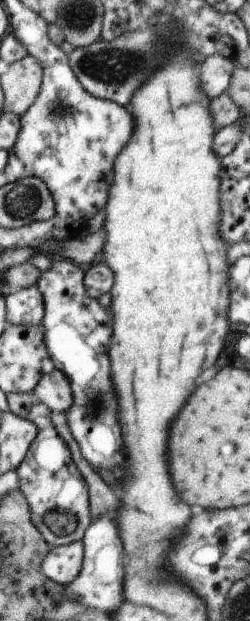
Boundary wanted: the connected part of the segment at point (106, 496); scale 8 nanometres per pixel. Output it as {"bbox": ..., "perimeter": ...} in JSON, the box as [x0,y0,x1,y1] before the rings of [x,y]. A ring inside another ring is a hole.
{"bbox":[51,413,121,519],"perimeter":[[[51,413],[51,421],[59,433],[59,437],[69,445],[71,449],[71,457],[79,469],[79,473],[83,475],[85,483],[87,483],[87,489],[89,489],[89,511],[91,511],[91,519],[101,515],[101,513],[109,513],[109,515],[115,515],[115,511],[121,507],[117,501],[117,495],[111,491],[111,487],[103,487],[103,481],[99,479],[99,475],[95,475],[91,471],[91,467],[87,465],[87,461],[81,457],[81,451],[79,451],[79,445],[75,443],[75,439],[71,437],[71,431],[67,427],[67,421],[65,421],[65,415],[63,413]]]}

